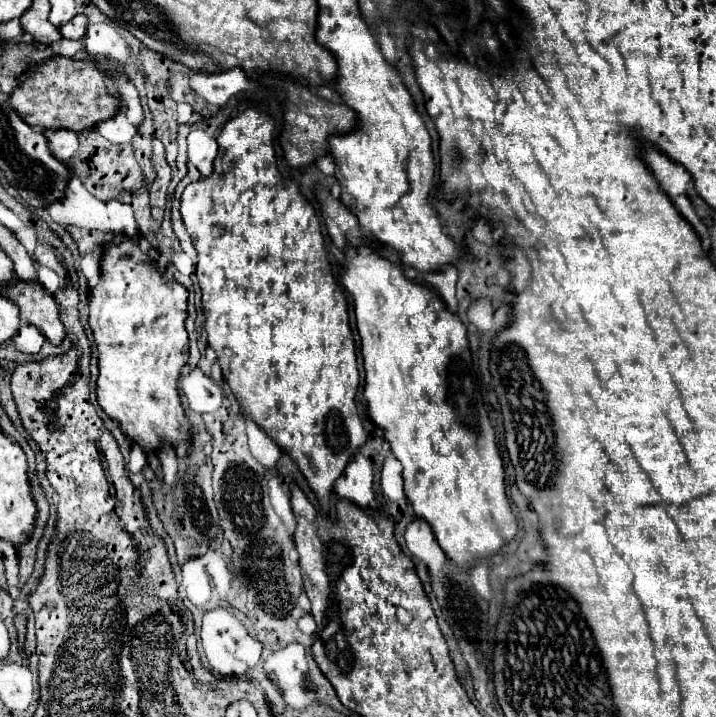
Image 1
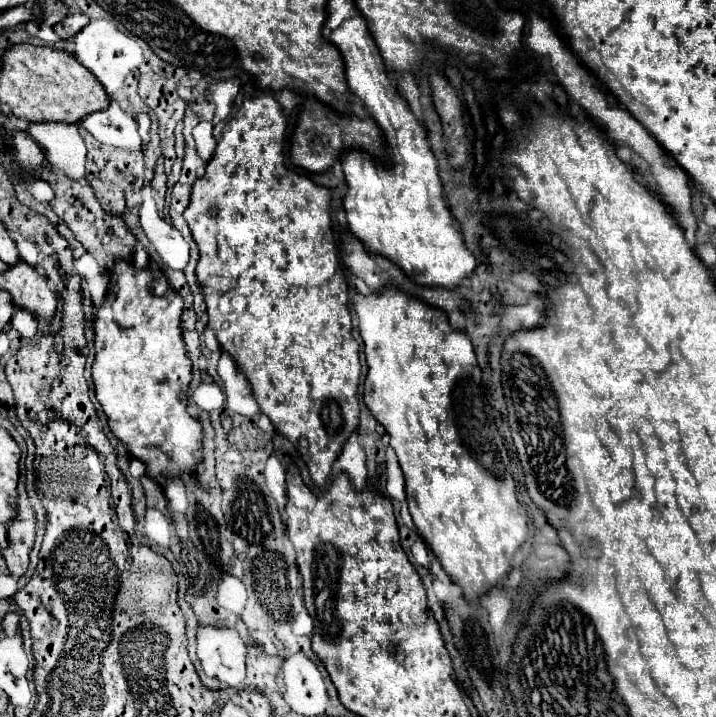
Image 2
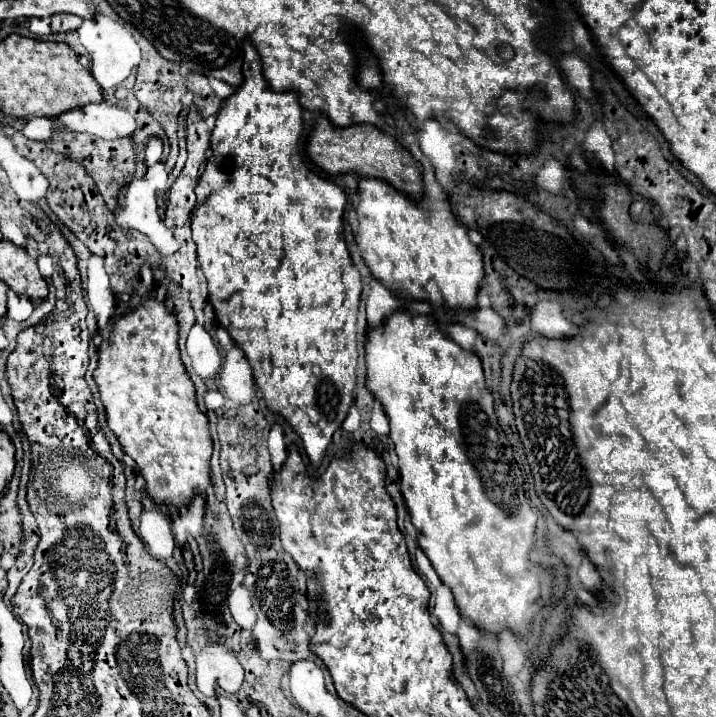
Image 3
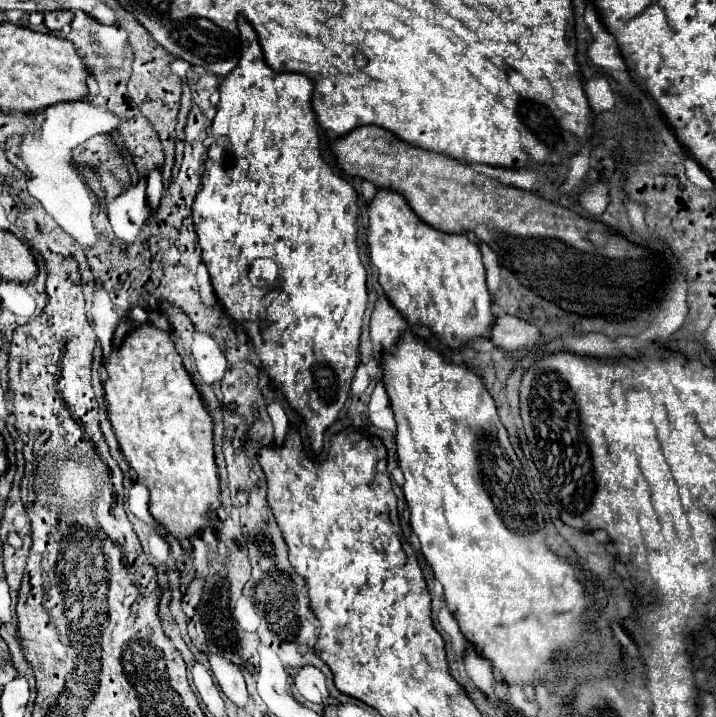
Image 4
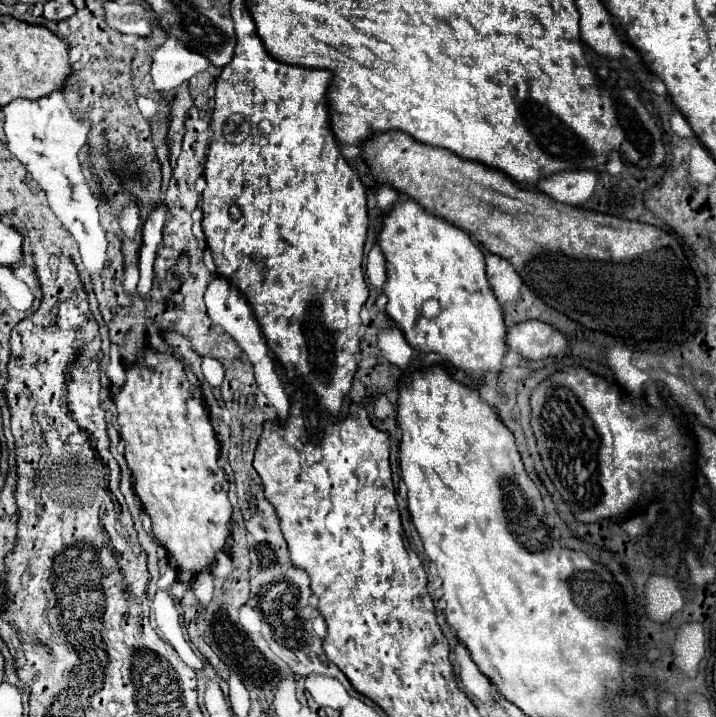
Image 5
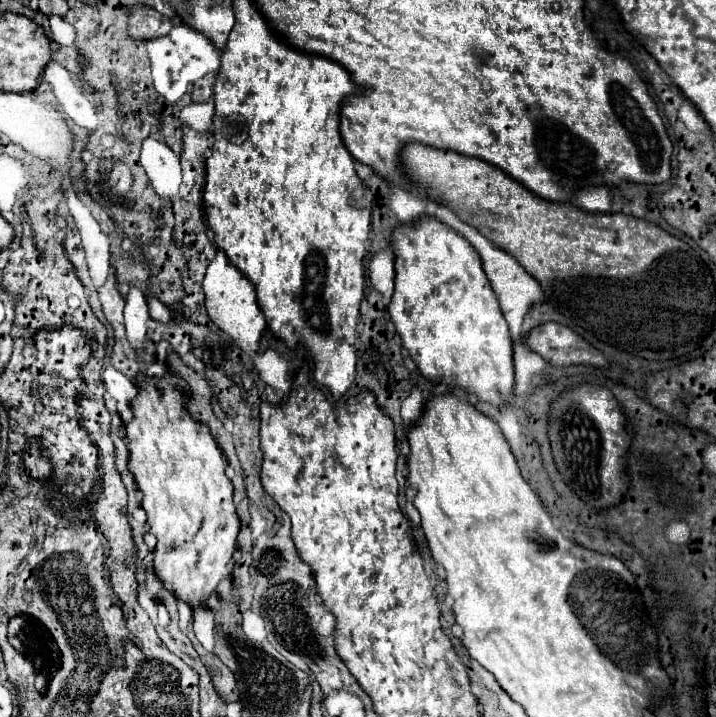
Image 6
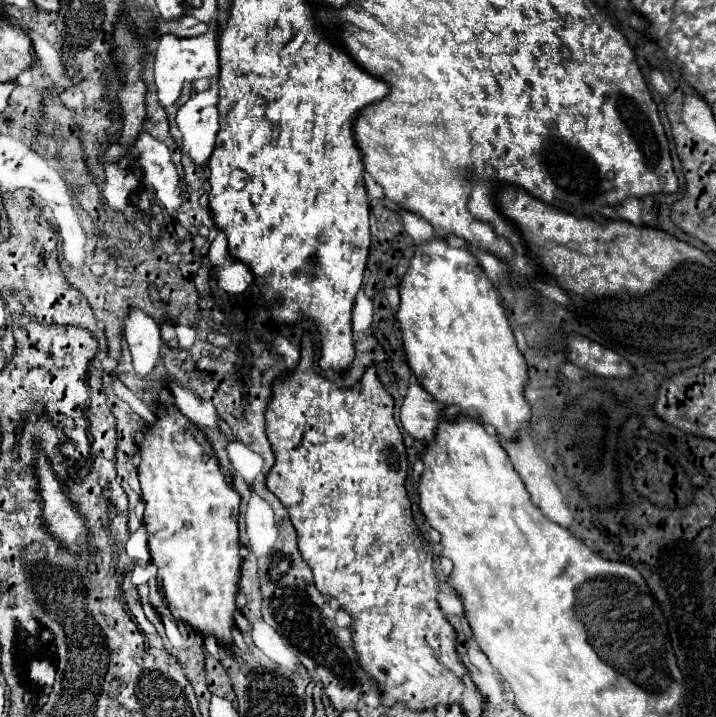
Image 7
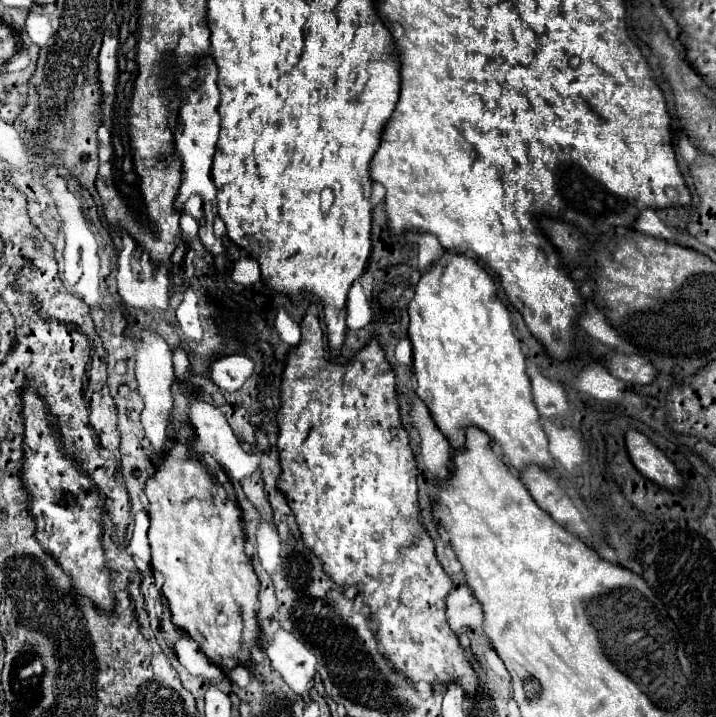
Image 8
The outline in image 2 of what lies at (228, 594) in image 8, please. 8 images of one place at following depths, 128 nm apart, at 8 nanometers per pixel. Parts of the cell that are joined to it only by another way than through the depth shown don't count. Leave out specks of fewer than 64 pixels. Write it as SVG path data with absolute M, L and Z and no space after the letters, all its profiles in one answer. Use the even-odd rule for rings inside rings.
M118 262L114 266L114 272L110 272L110 288L108 288L108 294L106 294L106 300L102 304L100 310L96 310L96 316L94 316L94 330L96 330L96 360L92 364L92 380L94 380L94 386L96 386L96 400L100 402L102 410L106 412L108 416L108 426L112 430L112 434L124 442L130 450L130 454L134 458L138 458L140 462L146 464L146 476L158 480L158 478L164 478L164 480L172 480L172 478L180 478L184 472L194 472L198 462L200 462L200 456L198 452L202 450L202 424L198 418L190 416L188 414L188 386L190 386L190 380L192 380L192 374L190 374L190 360L186 356L186 348L184 348L184 342L182 342L182 334L180 334L180 316L182 316L182 298L172 292L168 296L154 296L152 294L152 274L150 270L134 270L130 264L124 264L124 262Z

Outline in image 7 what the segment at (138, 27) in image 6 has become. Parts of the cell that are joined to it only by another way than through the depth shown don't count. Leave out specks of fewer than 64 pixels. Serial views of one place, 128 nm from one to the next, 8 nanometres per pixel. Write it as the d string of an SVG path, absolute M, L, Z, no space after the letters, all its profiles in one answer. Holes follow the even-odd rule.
M182 16L182 18L176 18L174 22L164 22L164 20L158 22L158 32L160 34L170 32L170 34L176 34L176 36L182 36L182 38L206 34L208 28L210 28L208 24L198 22L194 16Z

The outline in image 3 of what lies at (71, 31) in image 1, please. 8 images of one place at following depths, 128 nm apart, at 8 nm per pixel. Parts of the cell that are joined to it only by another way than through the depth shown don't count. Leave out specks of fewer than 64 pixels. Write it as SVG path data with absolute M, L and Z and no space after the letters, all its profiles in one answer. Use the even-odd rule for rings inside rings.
M52 16L52 32L70 32L82 24L80 16Z

